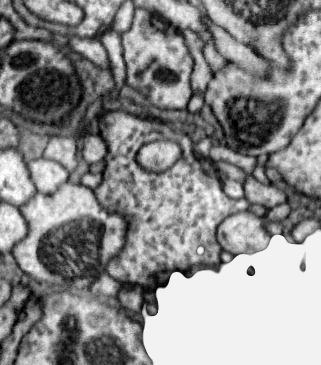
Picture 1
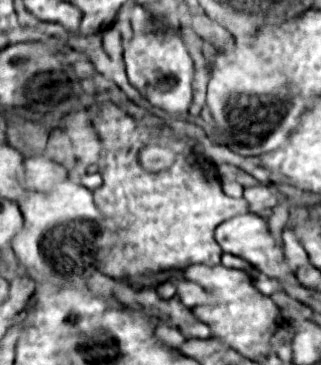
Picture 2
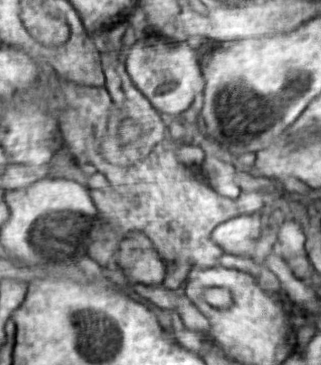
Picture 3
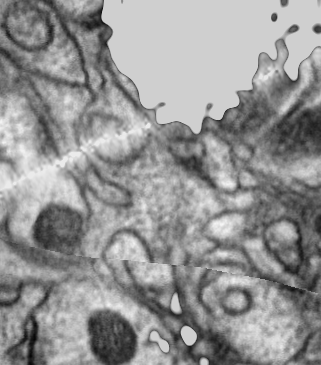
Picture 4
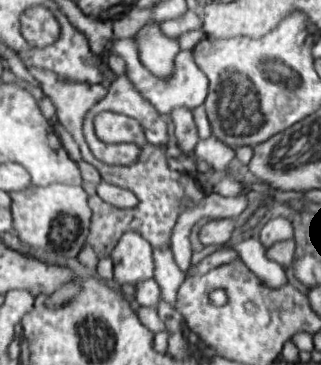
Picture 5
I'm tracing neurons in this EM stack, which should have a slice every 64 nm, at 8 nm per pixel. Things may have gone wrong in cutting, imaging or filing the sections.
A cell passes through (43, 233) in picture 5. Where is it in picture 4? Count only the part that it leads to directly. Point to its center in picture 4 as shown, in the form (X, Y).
(48, 215)

